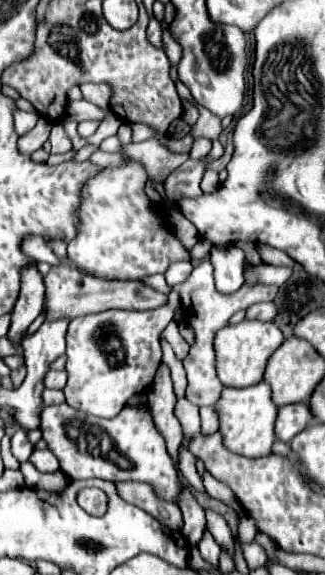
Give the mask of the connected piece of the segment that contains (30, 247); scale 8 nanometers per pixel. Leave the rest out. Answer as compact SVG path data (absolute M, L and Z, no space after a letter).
M25 238L25 246L21 246L21 250L25 250L25 254L29 254L29 258L33 258L37 262L57 264L57 258L55 258L51 246L45 244L43 238Z

